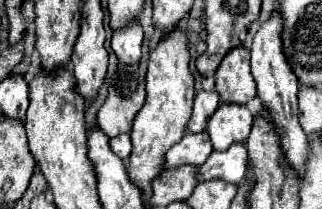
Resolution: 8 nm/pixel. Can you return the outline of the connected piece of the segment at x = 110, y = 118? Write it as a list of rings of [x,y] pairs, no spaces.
[[[119,65],[115,75],[117,75],[117,79],[109,87],[109,97],[107,97],[105,105],[97,113],[97,123],[99,123],[99,129],[107,137],[113,137],[109,141],[113,153],[119,155],[127,163],[129,155],[131,155],[131,137],[129,135],[121,135],[121,133],[131,133],[133,117],[137,115],[137,111],[145,103],[145,75],[139,71],[139,65]]]

